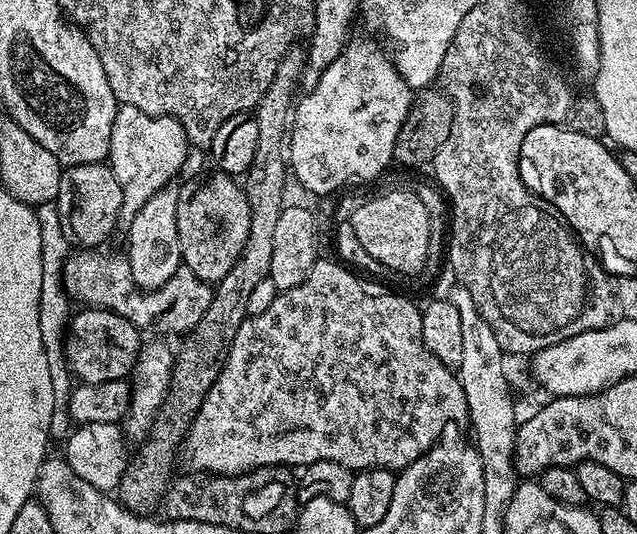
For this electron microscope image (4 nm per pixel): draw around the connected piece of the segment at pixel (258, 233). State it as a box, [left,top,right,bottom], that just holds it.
[117,45,304,517]

